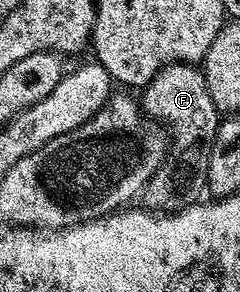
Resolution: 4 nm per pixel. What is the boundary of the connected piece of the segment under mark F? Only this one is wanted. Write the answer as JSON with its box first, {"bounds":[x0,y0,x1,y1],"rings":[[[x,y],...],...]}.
{"bounds":[141,64,221,214],"rings":[[[170,64],[161,69],[147,83],[147,87],[142,89],[141,107],[152,121],[166,126],[173,137],[173,147],[170,149],[167,159],[153,174],[153,178],[141,193],[141,200],[144,200],[142,203],[148,209],[158,210],[163,214],[178,212],[180,208],[196,203],[202,197],[199,195],[204,195],[207,187],[207,167],[209,166],[209,154],[211,153],[211,139],[215,137],[219,129],[221,113],[215,107],[213,98],[209,94],[209,86],[203,77],[202,67],[194,64]]]}

